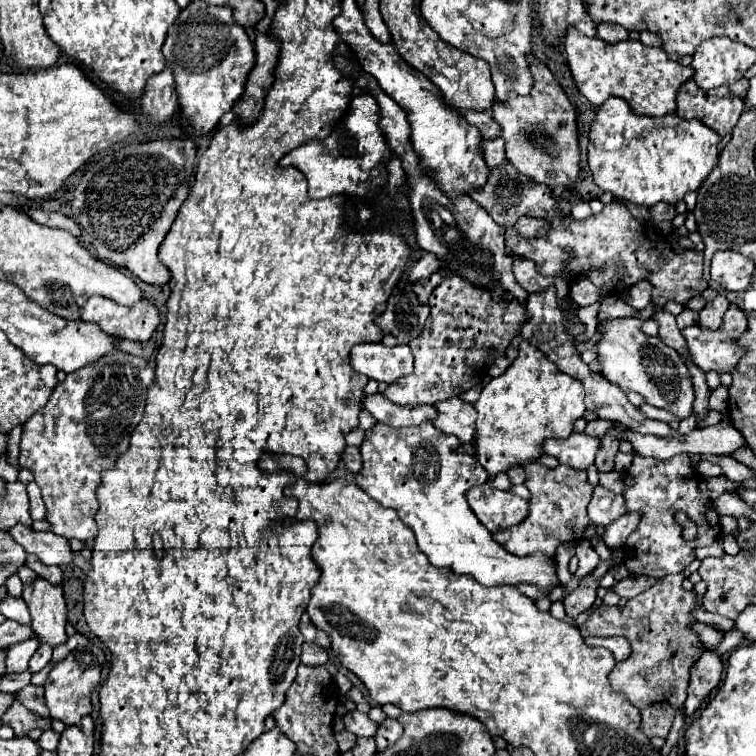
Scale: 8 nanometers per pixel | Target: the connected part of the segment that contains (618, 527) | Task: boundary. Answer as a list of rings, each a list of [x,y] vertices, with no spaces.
[[[625,513],[617,521],[607,525],[605,531],[605,543],[609,549],[621,549],[625,545],[625,539],[637,529],[639,515],[637,513]]]

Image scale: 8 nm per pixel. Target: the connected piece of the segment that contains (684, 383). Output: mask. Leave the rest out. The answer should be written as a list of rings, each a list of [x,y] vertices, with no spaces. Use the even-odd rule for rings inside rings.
[[[621,317],[599,323],[603,339],[595,345],[603,363],[603,377],[623,389],[639,393],[645,403],[665,409],[679,419],[687,419],[693,413],[693,385],[687,365],[679,359],[677,351],[667,347],[657,337],[647,337],[639,331],[641,321],[635,317]]]

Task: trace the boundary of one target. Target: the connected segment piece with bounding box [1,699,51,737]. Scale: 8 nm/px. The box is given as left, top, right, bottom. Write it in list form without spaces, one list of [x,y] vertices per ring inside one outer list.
[[[15,699],[13,705],[7,709],[7,713],[1,717],[1,721],[3,721],[5,725],[13,727],[17,737],[25,735],[27,731],[31,731],[31,729],[35,729],[35,727],[39,727],[39,729],[43,729],[43,731],[51,729],[51,719],[39,717],[37,713],[33,713],[31,709],[27,709],[27,707],[25,707],[21,701],[17,701],[17,699]]]

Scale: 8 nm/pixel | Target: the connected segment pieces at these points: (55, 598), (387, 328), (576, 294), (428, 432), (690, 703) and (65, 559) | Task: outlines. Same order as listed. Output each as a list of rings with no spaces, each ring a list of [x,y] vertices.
[[[37,577],[35,583],[23,587],[23,601],[31,611],[31,629],[41,643],[57,647],[67,641],[67,605],[63,599],[63,589],[51,585]]]
[[[397,289],[387,299],[387,309],[377,317],[383,331],[383,345],[407,345],[411,339],[421,335],[423,325],[429,317],[429,305],[421,305],[417,295],[409,289]]]
[[[579,279],[571,284],[570,297],[580,307],[590,306],[600,299],[600,289],[589,279]]]
[[[377,423],[367,431],[361,455],[363,471],[357,475],[357,485],[383,507],[397,511],[399,519],[413,529],[419,549],[435,567],[447,567],[455,575],[471,575],[481,585],[489,587],[523,583],[541,591],[551,591],[561,585],[555,559],[541,553],[529,557],[509,555],[473,515],[465,493],[475,485],[483,485],[487,481],[487,471],[473,455],[463,451],[455,435],[437,431],[433,423],[401,429]]]
[[[705,651],[699,661],[691,669],[691,681],[687,689],[687,701],[685,701],[685,715],[691,717],[703,703],[703,699],[719,685],[723,673],[723,663],[719,655]]]
[[[21,523],[13,525],[9,529],[9,535],[27,551],[39,557],[43,565],[67,565],[73,559],[73,551],[69,547],[69,541],[65,537],[59,537],[51,531],[37,533],[31,527],[25,527]]]

